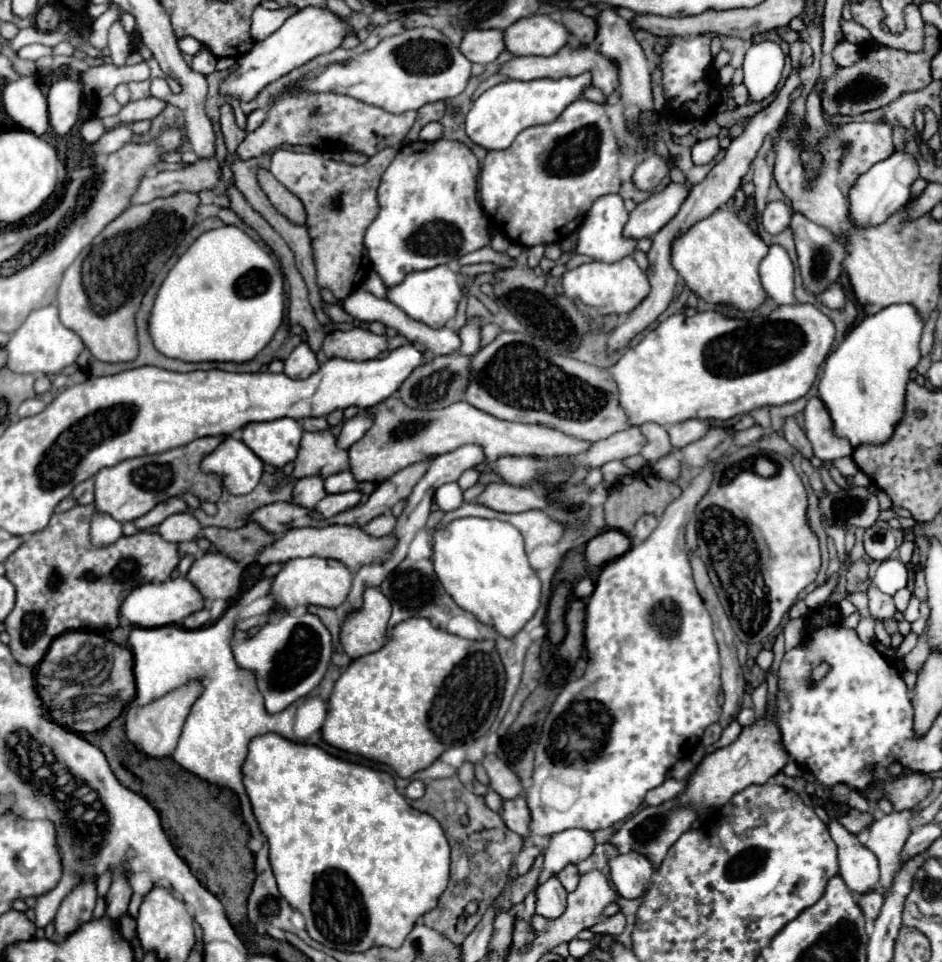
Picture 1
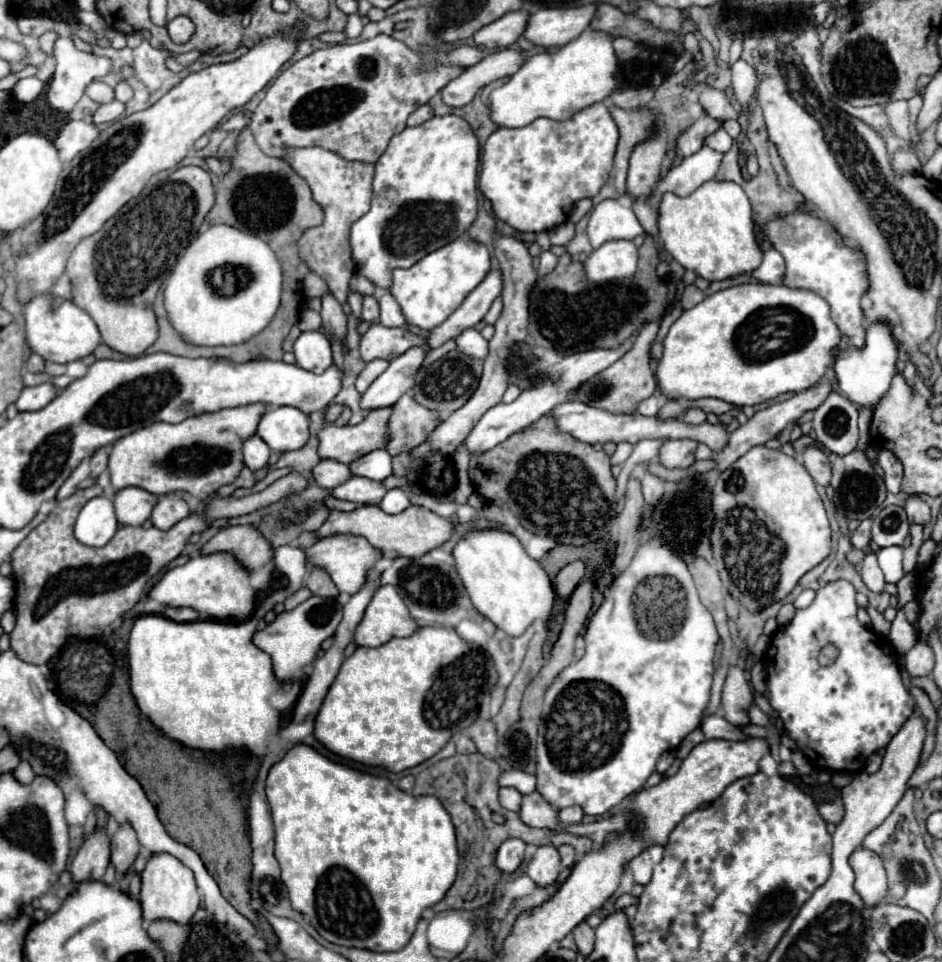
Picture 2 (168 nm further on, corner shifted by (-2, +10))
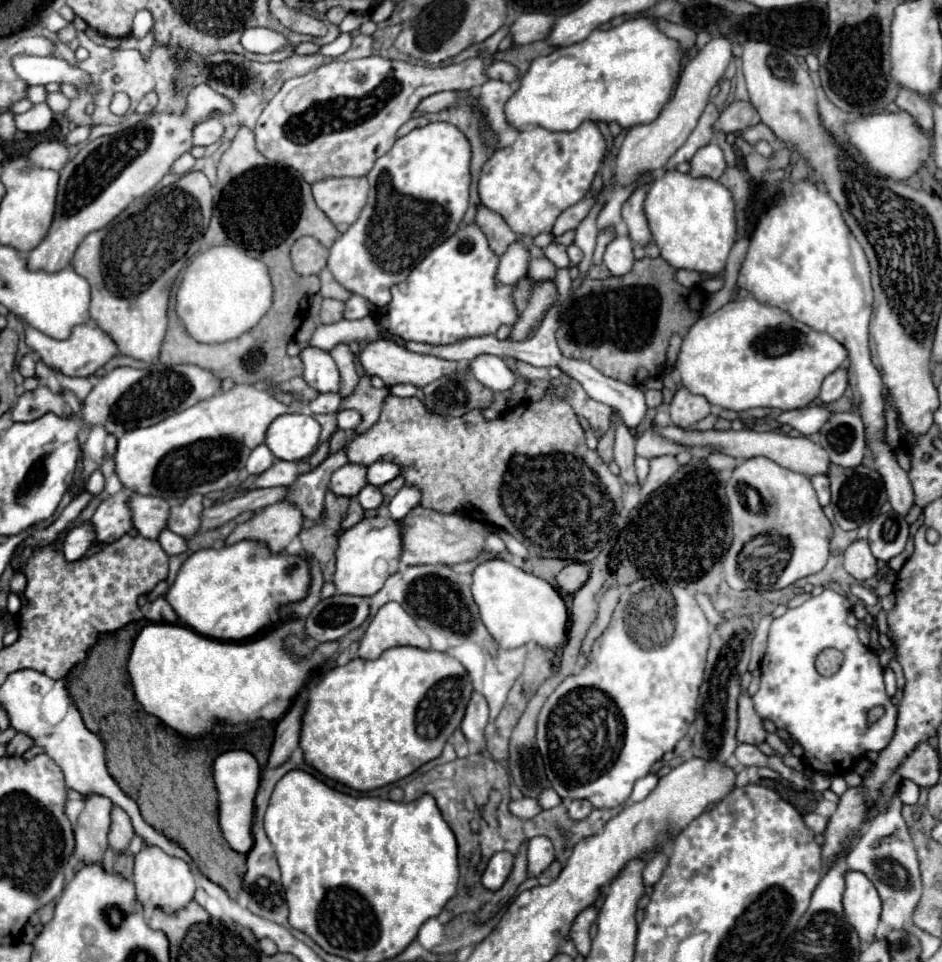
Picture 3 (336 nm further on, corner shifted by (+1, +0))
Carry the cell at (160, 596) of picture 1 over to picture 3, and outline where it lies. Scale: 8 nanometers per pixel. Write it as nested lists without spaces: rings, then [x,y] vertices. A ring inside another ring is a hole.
[[[237,542],[221,550],[207,548],[191,554],[165,600],[177,612],[179,620],[195,632],[213,640],[247,640],[261,632],[279,604],[301,600],[307,594],[311,576],[305,560],[291,554],[269,554],[257,542]]]

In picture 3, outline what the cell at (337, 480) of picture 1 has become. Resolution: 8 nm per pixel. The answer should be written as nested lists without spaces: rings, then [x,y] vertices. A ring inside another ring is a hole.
[[[377,460],[371,466],[367,466],[367,482],[373,486],[383,486],[387,482],[391,482],[393,478],[399,476],[399,468],[393,462],[385,462],[385,460]]]

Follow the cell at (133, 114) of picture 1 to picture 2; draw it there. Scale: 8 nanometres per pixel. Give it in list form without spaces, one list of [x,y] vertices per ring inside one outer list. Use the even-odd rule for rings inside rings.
[[[114,100],[114,102],[102,104],[102,106],[92,114],[92,120],[94,120],[94,124],[106,124],[106,122],[118,120],[122,114],[124,114],[124,104],[118,102],[118,100]]]

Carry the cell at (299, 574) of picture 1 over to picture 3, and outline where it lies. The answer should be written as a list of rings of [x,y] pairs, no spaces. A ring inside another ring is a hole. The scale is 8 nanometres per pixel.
[[[381,514],[377,518],[363,518],[359,524],[343,532],[335,548],[335,588],[339,594],[349,596],[373,596],[385,584],[385,580],[397,572],[401,556],[399,522]]]

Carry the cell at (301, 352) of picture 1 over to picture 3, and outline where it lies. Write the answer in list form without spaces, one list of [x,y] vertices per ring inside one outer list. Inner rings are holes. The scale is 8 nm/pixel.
[[[303,346],[299,354],[303,362],[303,380],[317,392],[339,390],[339,370],[329,352],[315,346]]]

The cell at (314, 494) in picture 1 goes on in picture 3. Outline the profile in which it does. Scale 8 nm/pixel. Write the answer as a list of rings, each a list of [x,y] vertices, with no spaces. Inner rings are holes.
[[[345,464],[343,468],[335,470],[329,482],[329,490],[335,496],[355,496],[367,484],[367,468],[357,464]]]

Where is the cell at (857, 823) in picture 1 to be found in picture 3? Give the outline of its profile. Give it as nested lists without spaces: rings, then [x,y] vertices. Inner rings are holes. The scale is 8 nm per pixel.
[[[807,814],[807,816],[805,816],[805,824],[807,824],[815,834],[825,832],[825,828],[827,828],[827,820],[829,820],[829,818],[819,816],[819,814]]]

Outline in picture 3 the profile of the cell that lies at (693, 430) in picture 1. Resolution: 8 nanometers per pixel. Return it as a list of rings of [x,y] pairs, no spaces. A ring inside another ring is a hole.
[[[679,388],[671,402],[671,420],[679,428],[693,428],[699,420],[711,414],[711,404],[703,396],[695,396]]]

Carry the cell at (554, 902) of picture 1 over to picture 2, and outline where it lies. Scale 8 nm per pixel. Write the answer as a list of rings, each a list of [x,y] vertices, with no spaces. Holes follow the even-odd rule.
[[[552,844],[538,846],[534,854],[528,860],[526,874],[538,884],[538,886],[550,886],[556,882],[560,874],[560,856],[558,850]]]

